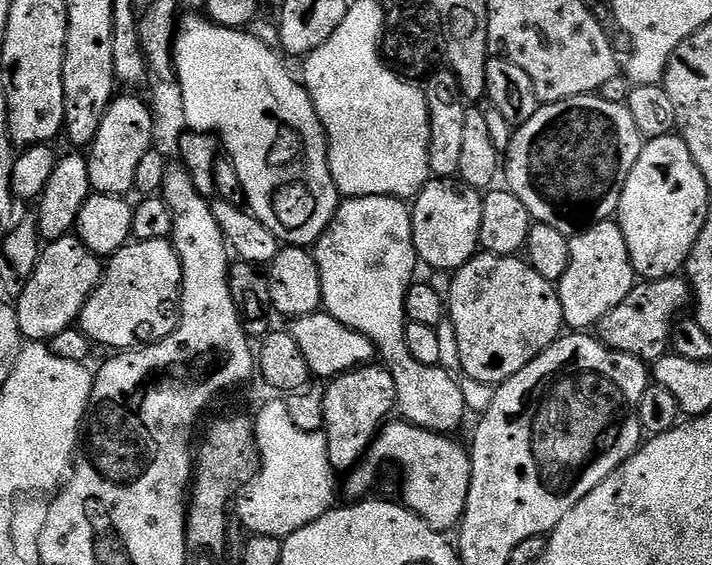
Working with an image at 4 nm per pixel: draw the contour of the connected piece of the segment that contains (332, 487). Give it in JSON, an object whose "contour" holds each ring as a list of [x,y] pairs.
{"contour":[[[272,398],[269,404],[260,408],[260,413],[255,413],[256,425],[256,450],[260,458],[260,472],[250,483],[245,485],[243,492],[234,501],[234,516],[240,519],[240,524],[245,528],[245,533],[254,536],[278,536],[286,538],[302,526],[314,522],[331,512],[336,500],[337,473],[333,471],[330,458],[327,457],[327,442],[323,431],[307,432],[298,430],[292,421],[292,410],[283,399]]]}

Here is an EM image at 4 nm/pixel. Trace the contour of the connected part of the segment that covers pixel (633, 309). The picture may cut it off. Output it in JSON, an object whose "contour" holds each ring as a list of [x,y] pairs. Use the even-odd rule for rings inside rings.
{"contour":[[[683,275],[637,283],[630,294],[626,294],[626,298],[610,310],[610,314],[602,317],[598,325],[598,338],[615,352],[630,354],[645,362],[655,362],[669,355],[673,327],[681,315],[679,312],[687,304],[689,307],[690,285]]]}

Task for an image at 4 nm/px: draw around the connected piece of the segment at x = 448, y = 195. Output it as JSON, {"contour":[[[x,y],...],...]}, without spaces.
{"contour":[[[429,179],[411,205],[412,233],[419,263],[452,274],[472,261],[480,248],[483,201],[484,196],[477,189],[459,179]]]}

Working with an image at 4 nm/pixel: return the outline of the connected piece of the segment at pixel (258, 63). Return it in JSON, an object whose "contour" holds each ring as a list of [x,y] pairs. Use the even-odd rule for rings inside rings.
{"contour":[[[200,14],[188,15],[176,36],[174,73],[182,88],[187,127],[201,134],[215,133],[223,151],[228,151],[227,159],[238,170],[248,211],[274,233],[281,245],[315,245],[330,226],[342,197],[328,169],[324,123],[318,118],[310,94],[297,77],[295,80],[288,73],[287,66],[280,61],[281,53],[275,47],[272,49],[269,41],[260,41],[248,30],[223,28]]]}

